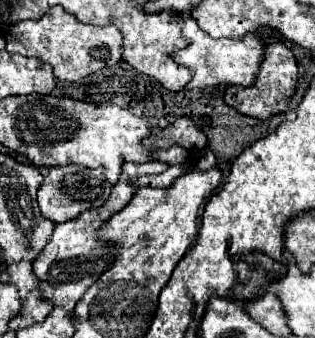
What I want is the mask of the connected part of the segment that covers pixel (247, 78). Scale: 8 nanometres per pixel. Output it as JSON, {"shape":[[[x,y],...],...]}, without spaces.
{"shape":[[[180,17],[180,27],[182,27],[182,39],[188,41],[188,45],[184,49],[178,49],[176,53],[170,53],[170,57],[174,57],[178,65],[194,73],[186,89],[202,89],[202,87],[220,85],[220,83],[248,87],[254,83],[254,75],[264,57],[262,41],[258,35],[250,33],[250,35],[244,35],[242,39],[212,39],[198,27],[198,23],[192,17]]]}

